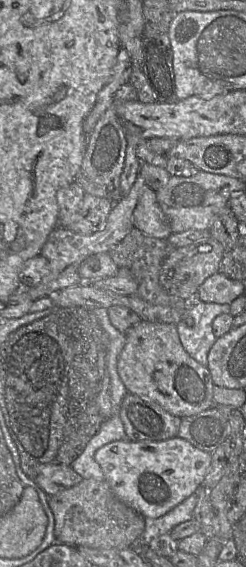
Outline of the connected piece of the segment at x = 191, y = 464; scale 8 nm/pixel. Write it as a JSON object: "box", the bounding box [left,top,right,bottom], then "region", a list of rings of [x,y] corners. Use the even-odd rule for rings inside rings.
{"box":[95,436,212,518],"region":[[[179,436],[163,441],[112,441],[95,452],[105,481],[126,505],[143,517],[158,518],[204,486],[212,453]]]}

